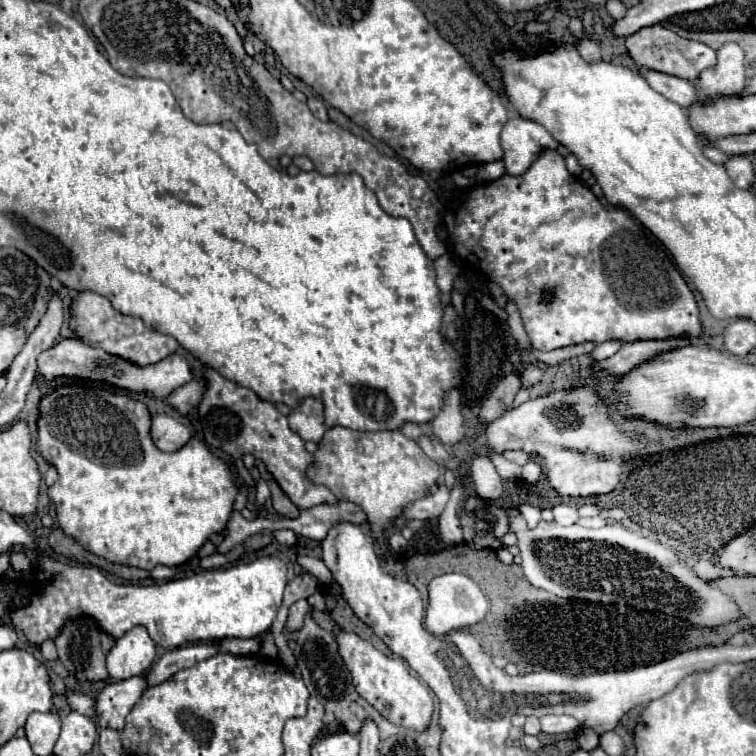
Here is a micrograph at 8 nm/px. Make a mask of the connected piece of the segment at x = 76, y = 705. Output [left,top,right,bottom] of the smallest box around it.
[68,692,96,718]

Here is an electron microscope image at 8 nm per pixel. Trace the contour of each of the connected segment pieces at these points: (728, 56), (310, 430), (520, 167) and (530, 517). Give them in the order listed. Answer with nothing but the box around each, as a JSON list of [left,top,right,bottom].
[[698,44,744,100],[288,398,324,442],[500,116,558,176],[520,504,540,528]]

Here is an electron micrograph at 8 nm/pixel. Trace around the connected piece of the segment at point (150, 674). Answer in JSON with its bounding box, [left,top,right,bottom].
[146,644,218,686]

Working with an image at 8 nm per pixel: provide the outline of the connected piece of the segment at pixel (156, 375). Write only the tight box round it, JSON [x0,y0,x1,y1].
[36,338,194,398]

